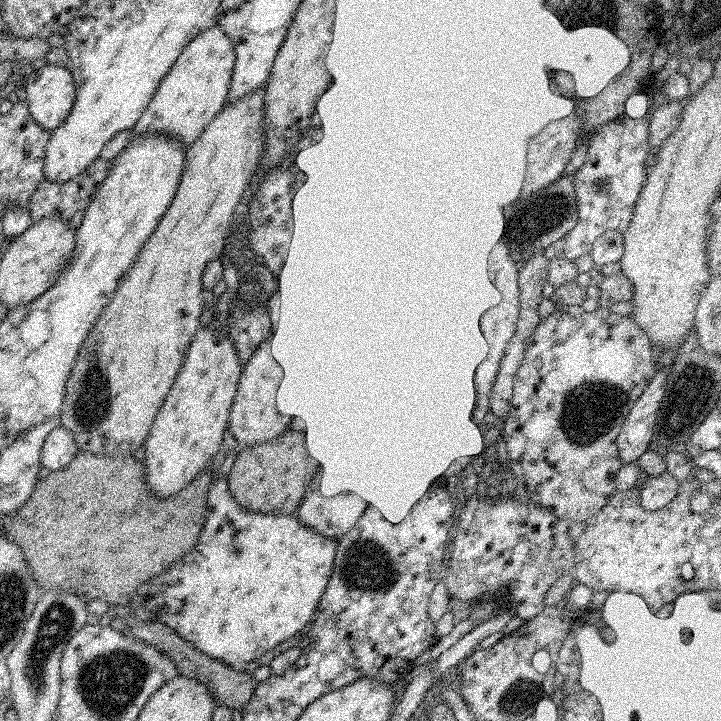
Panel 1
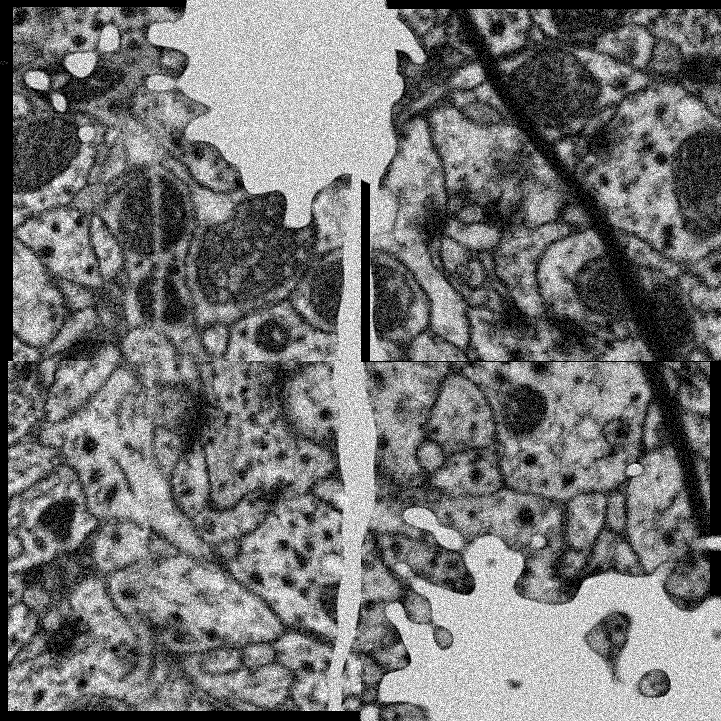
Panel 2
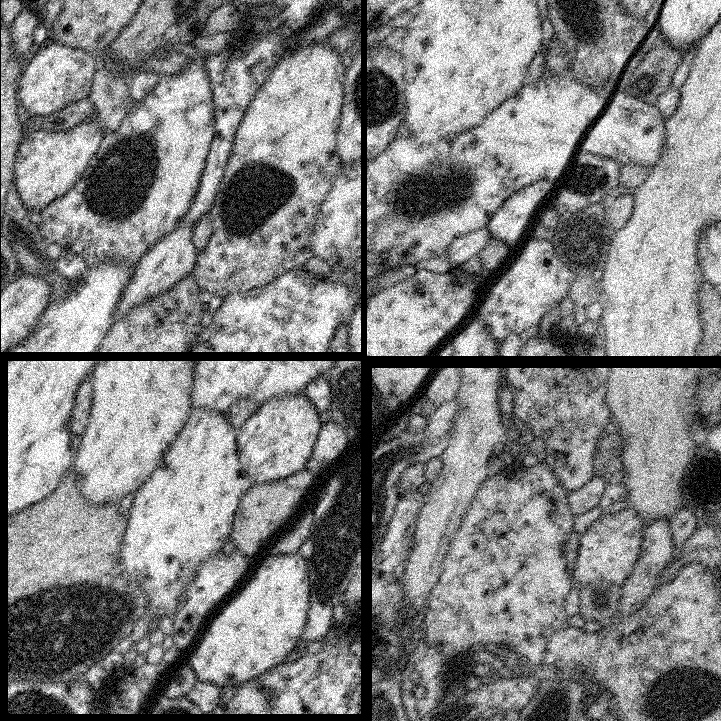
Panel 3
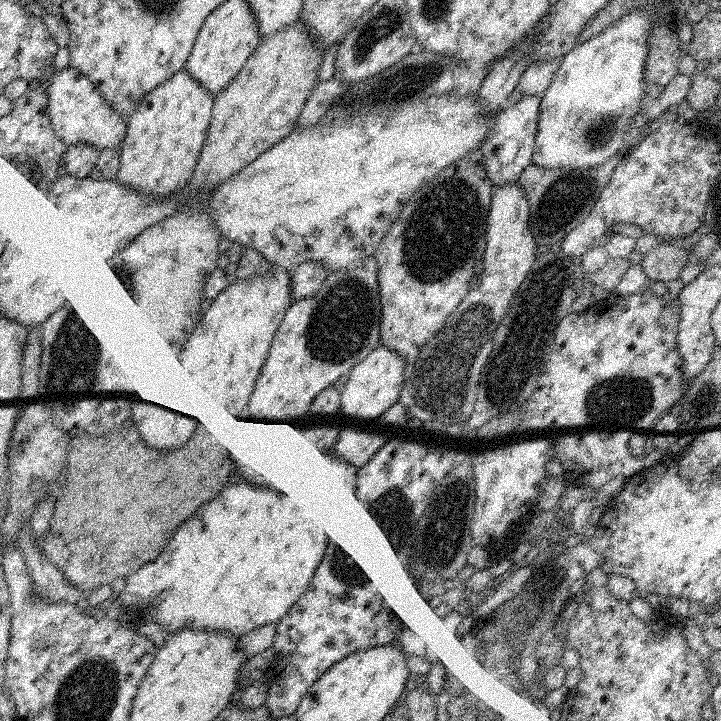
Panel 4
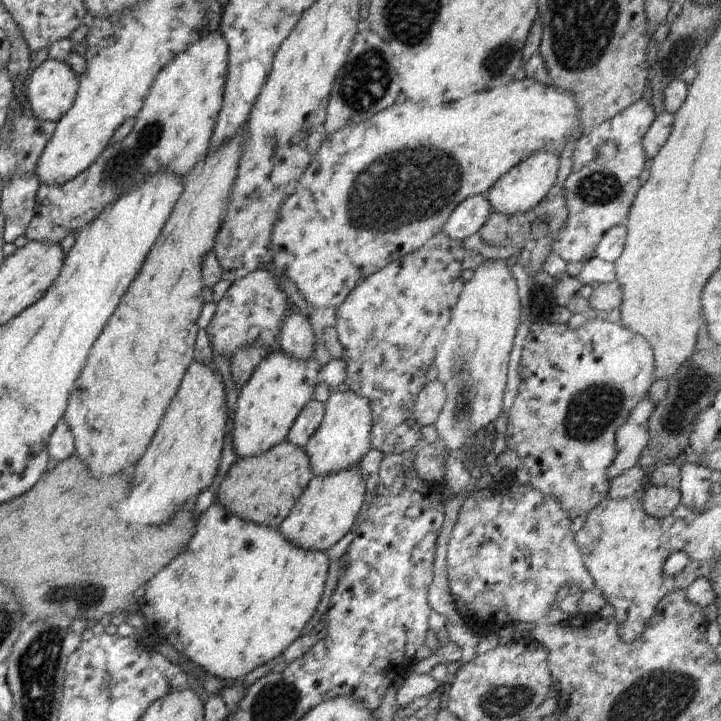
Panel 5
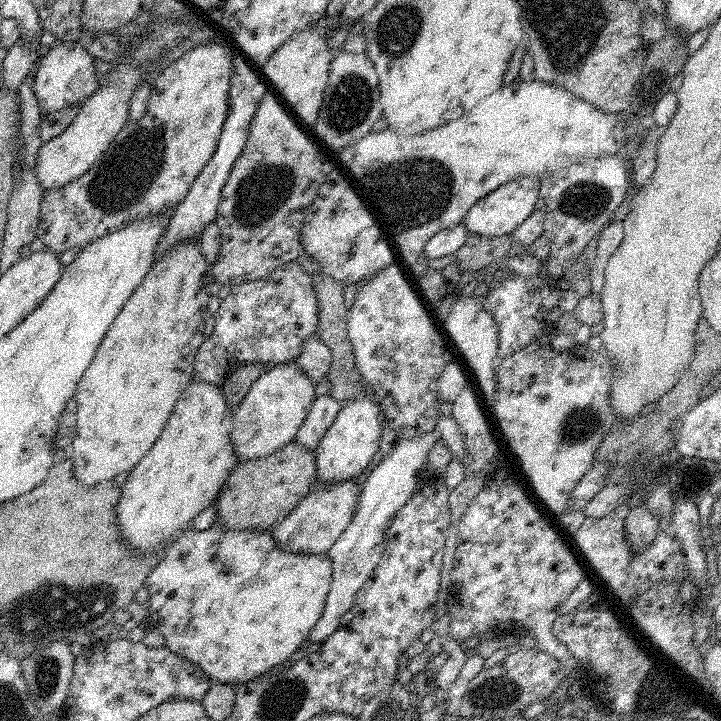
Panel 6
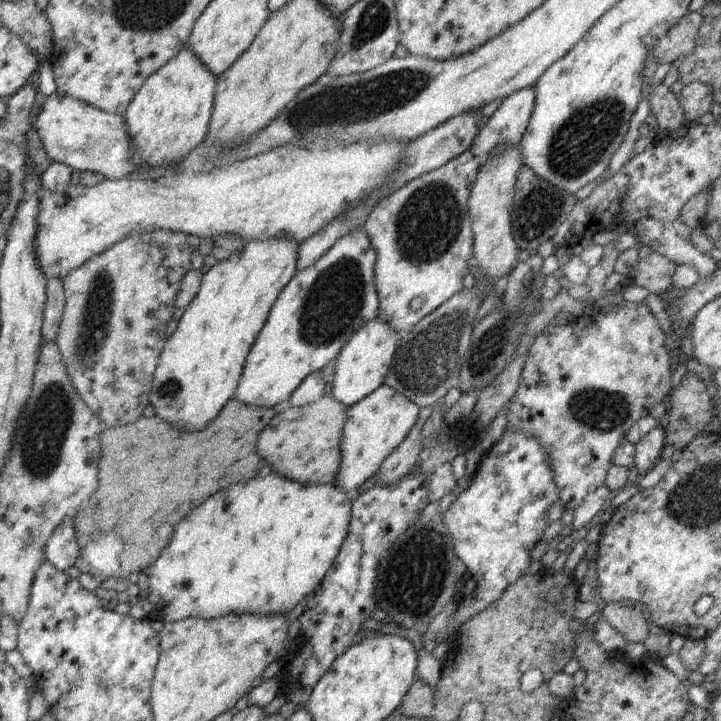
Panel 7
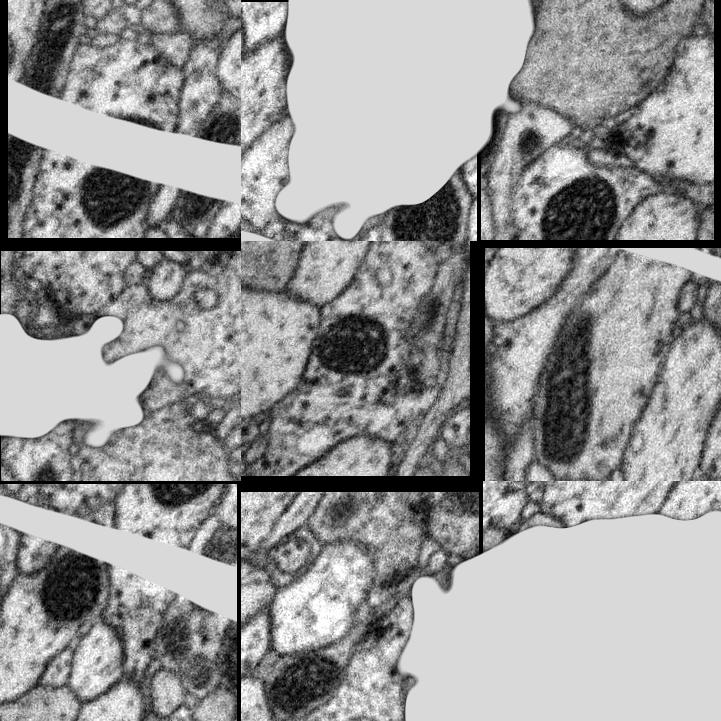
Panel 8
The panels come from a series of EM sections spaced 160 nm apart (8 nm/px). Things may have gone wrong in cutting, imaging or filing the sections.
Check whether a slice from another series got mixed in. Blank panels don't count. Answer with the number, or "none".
2

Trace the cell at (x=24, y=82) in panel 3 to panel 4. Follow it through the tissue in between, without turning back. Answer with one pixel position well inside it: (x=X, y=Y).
(x=79, y=111)

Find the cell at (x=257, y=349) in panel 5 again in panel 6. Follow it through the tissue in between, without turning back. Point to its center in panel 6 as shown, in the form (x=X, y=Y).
(x=234, y=390)

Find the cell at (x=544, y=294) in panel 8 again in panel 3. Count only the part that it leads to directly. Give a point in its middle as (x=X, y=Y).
(x=14, y=313)

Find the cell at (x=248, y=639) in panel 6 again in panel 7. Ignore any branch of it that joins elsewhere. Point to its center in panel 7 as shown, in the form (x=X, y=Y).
(x=261, y=546)

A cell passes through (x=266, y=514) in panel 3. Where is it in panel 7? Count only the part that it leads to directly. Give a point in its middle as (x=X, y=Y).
(x=304, y=444)

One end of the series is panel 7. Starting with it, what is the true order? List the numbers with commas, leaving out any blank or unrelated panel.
7, 4, 8, 1, 5, 6, 3

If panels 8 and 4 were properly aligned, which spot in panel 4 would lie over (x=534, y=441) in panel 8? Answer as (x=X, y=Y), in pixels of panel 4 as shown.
(x=39, y=413)

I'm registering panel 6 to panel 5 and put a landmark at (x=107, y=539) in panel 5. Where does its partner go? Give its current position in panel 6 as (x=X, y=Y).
(x=112, y=535)

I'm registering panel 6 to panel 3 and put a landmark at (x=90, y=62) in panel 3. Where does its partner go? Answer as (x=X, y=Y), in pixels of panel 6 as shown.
(x=97, y=61)

